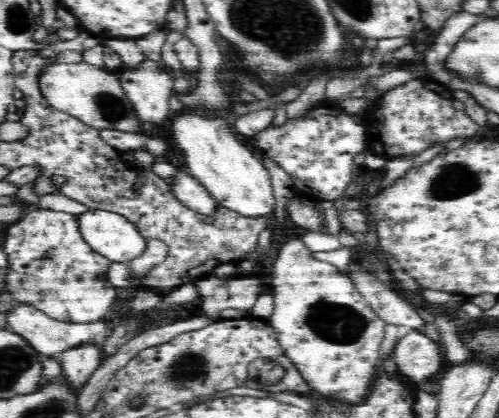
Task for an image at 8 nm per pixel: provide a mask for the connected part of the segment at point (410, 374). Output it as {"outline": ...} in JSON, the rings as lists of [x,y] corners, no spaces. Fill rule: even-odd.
{"outline":[[[409,330],[396,343],[392,355],[399,374],[413,383],[430,380],[439,374],[444,357],[443,346],[419,330]]]}

